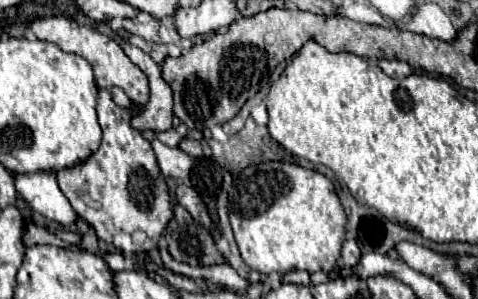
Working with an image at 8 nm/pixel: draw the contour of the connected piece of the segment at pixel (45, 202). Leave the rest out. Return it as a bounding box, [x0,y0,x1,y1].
[16,172,76,226]

